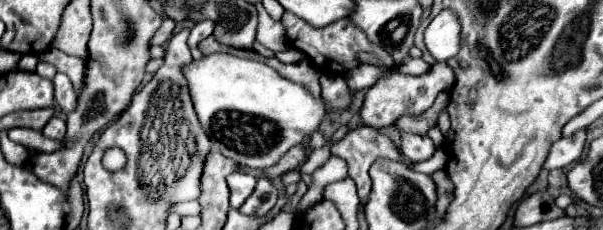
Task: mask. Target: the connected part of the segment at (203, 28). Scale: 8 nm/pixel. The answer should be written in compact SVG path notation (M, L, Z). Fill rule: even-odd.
M211 20L197 22L197 24L193 26L193 30L191 30L191 36L189 36L189 46L191 46L191 48L197 48L197 44L199 44L201 40L205 40L207 36L211 36L211 34L213 34L213 28L215 28L215 24L213 24Z

